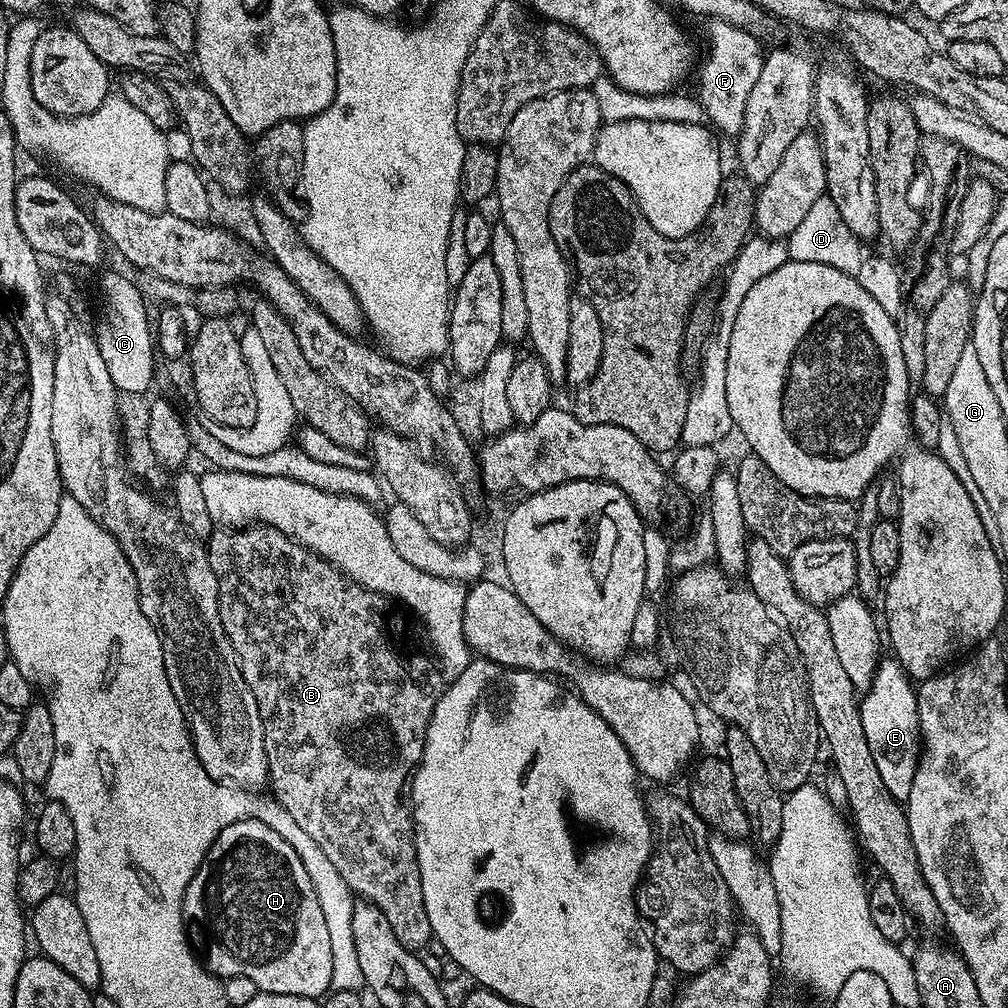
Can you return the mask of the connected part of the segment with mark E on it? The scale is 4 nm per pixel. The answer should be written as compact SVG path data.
M881 659L872 684L867 692L863 693L859 705L862 730L866 730L866 742L870 746L870 754L874 754L878 774L893 798L906 802L914 786L914 774L920 765L922 741L916 688L899 660Z

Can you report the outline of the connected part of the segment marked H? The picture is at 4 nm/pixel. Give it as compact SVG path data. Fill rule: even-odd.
M239 820L226 830L218 834L218 838L210 846L202 866L194 874L190 886L186 886L184 895L184 926L188 933L188 943L194 949L199 963L207 968L217 978L230 976L241 976L254 981L254 986L261 992L270 994L294 994L295 996L311 996L320 998L331 989L332 979L330 978L330 938L326 931L326 917L322 915L322 906L318 906L318 894L310 882L310 874L306 874L306 866L302 866L302 858L270 826L266 826L260 820Z

